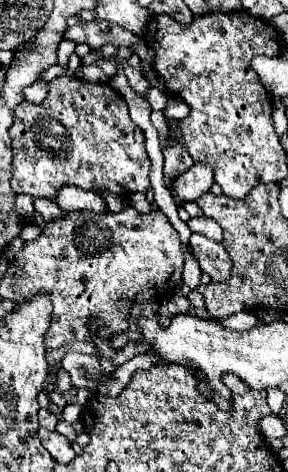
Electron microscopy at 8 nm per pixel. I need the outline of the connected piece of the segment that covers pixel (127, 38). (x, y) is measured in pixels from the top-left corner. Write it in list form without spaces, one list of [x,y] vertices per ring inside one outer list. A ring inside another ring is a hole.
[[[106,20],[86,22],[72,26],[66,30],[66,40],[74,40],[76,44],[88,44],[90,48],[100,48],[104,44],[114,44],[116,48],[130,48],[142,62],[154,62],[154,52],[148,48],[144,38],[132,34],[122,26],[114,26]]]

